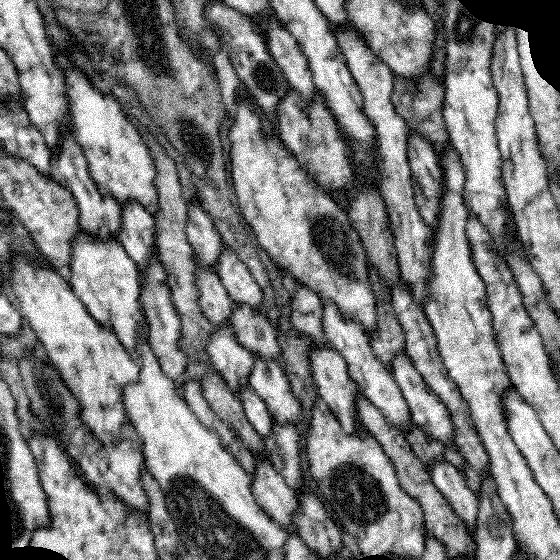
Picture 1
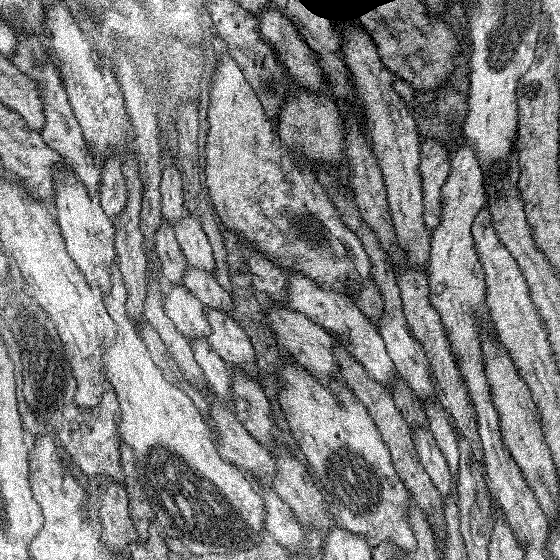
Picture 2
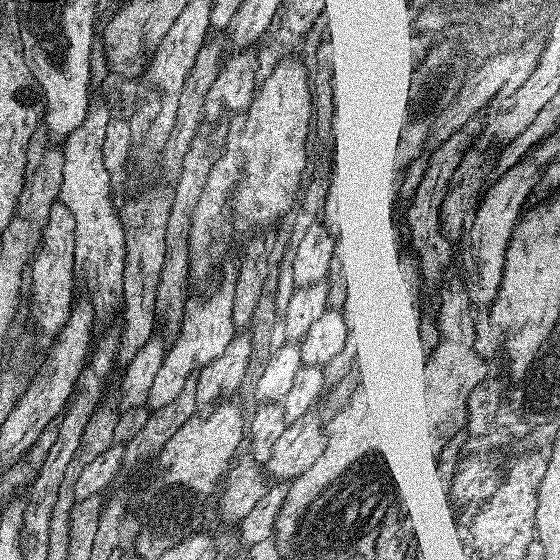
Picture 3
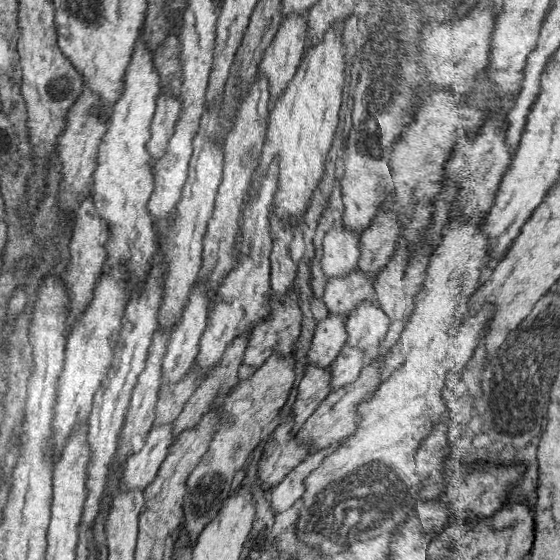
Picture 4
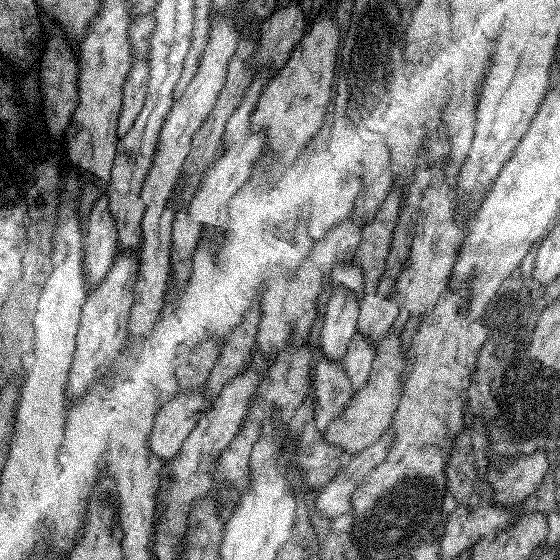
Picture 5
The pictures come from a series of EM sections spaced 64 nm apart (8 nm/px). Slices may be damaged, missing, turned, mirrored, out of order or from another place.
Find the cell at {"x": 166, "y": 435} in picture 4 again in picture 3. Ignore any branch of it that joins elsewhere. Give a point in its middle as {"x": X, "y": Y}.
{"x": 105, "y": 468}

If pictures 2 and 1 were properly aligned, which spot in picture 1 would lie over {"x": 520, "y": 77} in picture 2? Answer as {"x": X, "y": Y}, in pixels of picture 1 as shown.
{"x": 486, "y": 49}

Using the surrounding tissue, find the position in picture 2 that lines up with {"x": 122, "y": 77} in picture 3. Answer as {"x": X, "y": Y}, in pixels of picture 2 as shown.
{"x": 426, "y": 77}

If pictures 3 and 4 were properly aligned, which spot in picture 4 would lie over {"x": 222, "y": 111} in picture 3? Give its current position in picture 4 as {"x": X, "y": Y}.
{"x": 261, "y": 108}

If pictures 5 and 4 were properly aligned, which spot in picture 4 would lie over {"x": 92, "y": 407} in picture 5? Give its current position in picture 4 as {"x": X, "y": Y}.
{"x": 89, "y": 415}

